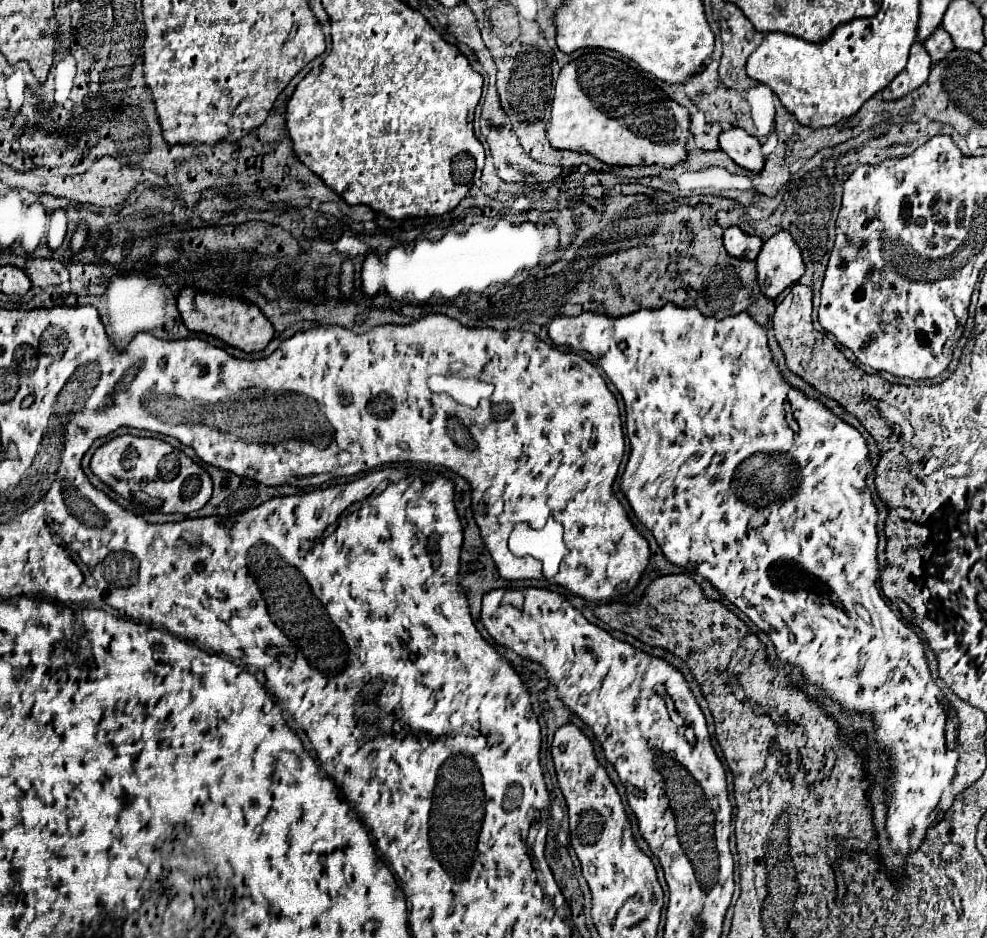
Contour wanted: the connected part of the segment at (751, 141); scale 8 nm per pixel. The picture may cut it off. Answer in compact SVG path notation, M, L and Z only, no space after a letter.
M729 128L719 136L719 148L741 168L759 172L763 168L763 154L759 150L759 140L749 136L745 130Z

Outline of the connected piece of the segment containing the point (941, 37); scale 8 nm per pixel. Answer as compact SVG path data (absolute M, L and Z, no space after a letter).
M941 26L933 34L929 34L929 38L925 38L923 46L929 52L929 56L931 56L933 62L939 62L939 58L943 58L943 54L947 54L947 52L953 50L951 36Z

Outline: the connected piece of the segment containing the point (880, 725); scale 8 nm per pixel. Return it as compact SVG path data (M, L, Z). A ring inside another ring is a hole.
M667 302L661 308L649 308L639 310L627 316L619 318L607 318L593 312L583 312L575 318L555 318L549 324L549 338L557 346L569 346L577 350L577 344L581 350L589 352L595 362L603 368L603 372L609 376L609 380L615 384L615 388L621 392L627 412L627 436L631 442L631 454L627 468L621 478L621 492L625 494L627 502L633 508L635 518L651 530L655 536L659 548L663 550L663 556L681 568L693 568L703 578L711 582L711 586L723 594L725 600L729 600L735 608L739 608L763 634L769 636L769 640L775 646L775 656L779 662L791 664L795 668L801 668L805 684L817 686L827 698L839 702L839 706L849 714L849 718L857 716L869 716L873 720L873 732L875 742L881 750L881 754L887 760L885 768L885 784L883 794L887 800L887 822L885 822L885 840L893 852L901 852L907 848L907 842L915 830L927 830L933 826L931 814L939 808L941 798L947 794L955 774L957 774L957 760L959 754L951 750L945 742L945 724L947 724L947 708L943 702L947 700L941 688L933 682L929 674L929 666L925 660L925 648L919 636L907 628L907 624L893 614L893 610L887 606L887 602L879 596L877 590L877 578L879 578L879 566L877 566L877 520L879 512L875 506L875 500L871 494L865 494L867 490L867 474L875 470L869 458L867 442L847 422L843 422L839 416L831 414L831 410L821 404L817 398L805 396L801 390L789 386L773 360L773 354L767 344L767 328L757 324L755 318L747 312L739 312L735 316L727 316L723 320L715 320L713 316L703 316L697 308L681 308L673 302ZM785 402L793 402L793 418L799 424L799 432L793 432L787 426L785 420Z

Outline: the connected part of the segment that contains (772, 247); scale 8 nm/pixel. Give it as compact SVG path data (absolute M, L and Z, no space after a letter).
M789 230L773 234L757 256L757 280L767 298L777 298L805 274L801 248Z

